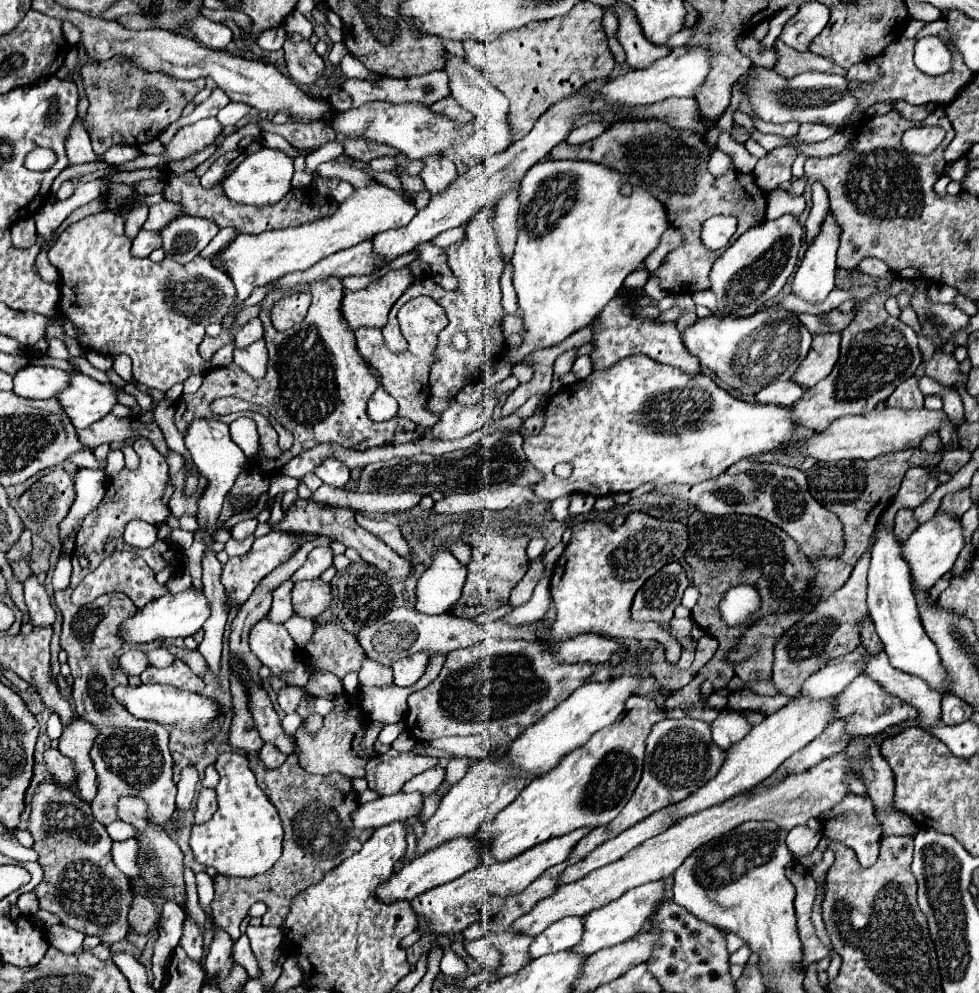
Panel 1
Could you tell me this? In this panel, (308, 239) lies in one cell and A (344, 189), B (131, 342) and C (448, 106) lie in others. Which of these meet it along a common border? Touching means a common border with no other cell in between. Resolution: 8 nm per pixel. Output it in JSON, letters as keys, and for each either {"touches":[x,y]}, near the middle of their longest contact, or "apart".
{"A":{"touches":[348,197]},"B":{"touches":[232,282]},"C":"apart"}

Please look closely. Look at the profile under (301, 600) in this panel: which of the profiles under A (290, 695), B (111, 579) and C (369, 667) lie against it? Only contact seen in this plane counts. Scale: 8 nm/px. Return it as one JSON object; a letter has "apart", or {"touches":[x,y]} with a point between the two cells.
{"A":"apart","B":"apart","C":"apart"}

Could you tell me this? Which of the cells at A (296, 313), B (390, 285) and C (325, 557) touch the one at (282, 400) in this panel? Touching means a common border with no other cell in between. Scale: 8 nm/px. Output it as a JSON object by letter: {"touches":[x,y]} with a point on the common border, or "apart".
{"A":{"touches":[302,319]},"B":{"touches":[341,314]},"C":"apart"}

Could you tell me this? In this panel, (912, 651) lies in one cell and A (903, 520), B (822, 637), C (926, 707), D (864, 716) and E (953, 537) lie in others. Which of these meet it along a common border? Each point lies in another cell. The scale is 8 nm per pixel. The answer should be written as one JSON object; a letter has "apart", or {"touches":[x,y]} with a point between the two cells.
{"A":{"touches":[895,535]},"B":{"touches":[866,583]},"C":{"touches":[910,673]},"D":"apart","E":{"touches":[907,565]}}

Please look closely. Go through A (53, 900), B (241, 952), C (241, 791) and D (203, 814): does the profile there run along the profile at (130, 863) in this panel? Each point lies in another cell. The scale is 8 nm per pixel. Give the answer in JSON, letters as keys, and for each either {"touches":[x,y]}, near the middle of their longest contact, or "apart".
{"A":{"touches":[115,863]},"B":"apart","C":"apart","D":"apart"}

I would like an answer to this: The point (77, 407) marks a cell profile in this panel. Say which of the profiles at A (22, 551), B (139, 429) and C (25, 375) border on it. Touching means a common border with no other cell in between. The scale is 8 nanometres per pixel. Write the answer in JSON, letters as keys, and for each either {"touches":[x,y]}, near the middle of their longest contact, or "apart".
{"A":"apart","B":{"touches":[94,423]},"C":{"touches":[67,386]}}

